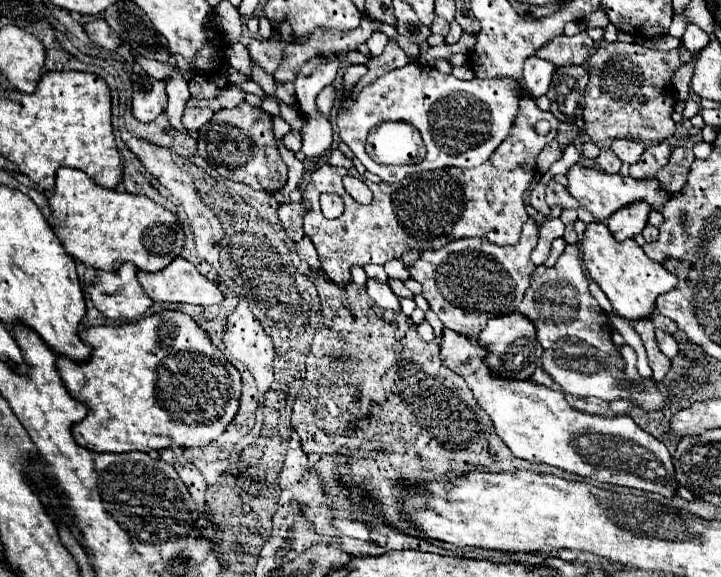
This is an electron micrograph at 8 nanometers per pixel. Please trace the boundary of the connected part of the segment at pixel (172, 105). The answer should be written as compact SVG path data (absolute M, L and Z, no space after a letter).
M172 70L172 78L168 78L166 82L166 92L168 92L168 108L166 108L166 116L170 126L174 126L174 130L185 132L185 128L180 124L182 112L184 112L184 104L190 98L188 92L188 82L184 78L178 78L178 70Z

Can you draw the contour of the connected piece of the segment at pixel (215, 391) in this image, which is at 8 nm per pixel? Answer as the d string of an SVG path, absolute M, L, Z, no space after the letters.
M164 310L132 324L86 328L80 332L80 340L92 348L92 356L86 362L70 362L68 356L56 354L56 368L68 392L88 408L86 418L72 426L72 436L94 452L154 452L166 448L166 436L170 436L170 446L206 446L226 430L238 410L238 370L210 342L208 334L182 312Z

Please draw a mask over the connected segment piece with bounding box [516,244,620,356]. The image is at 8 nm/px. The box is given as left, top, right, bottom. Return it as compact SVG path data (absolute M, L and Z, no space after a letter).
M576 244L566 246L566 250L556 260L556 266L546 268L538 266L530 276L530 288L524 294L522 304L516 308L518 314L526 316L534 328L538 342L544 348L550 348L562 336L576 336L588 342L592 348L620 356L618 348L612 342L612 322L608 314L598 306L598 302L588 292L588 276L580 264L580 250Z

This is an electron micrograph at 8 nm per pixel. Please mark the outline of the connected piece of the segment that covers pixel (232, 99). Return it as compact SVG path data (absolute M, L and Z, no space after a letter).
M230 84L230 86L222 88L222 90L218 90L218 96L216 96L216 99L197 100L190 98L186 106L200 108L208 107L216 112L221 108L236 108L236 106L244 100L244 96L246 96L246 94L244 94L240 88L236 88L236 86Z

